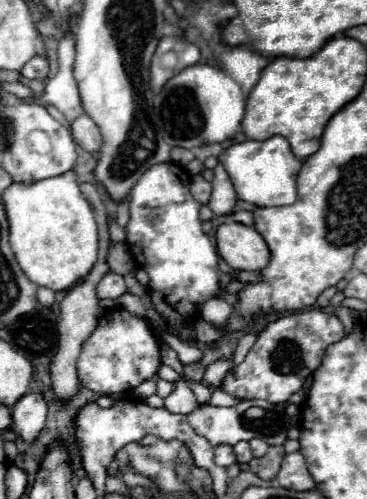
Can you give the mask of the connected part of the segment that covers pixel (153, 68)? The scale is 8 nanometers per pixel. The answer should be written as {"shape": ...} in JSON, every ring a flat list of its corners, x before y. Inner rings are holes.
{"shape":[[162,37,156,53,152,55,150,65,150,89,152,93,160,93,164,81,172,79,180,69,188,65,196,65,200,61,200,51,196,45,186,41,184,37]]}

